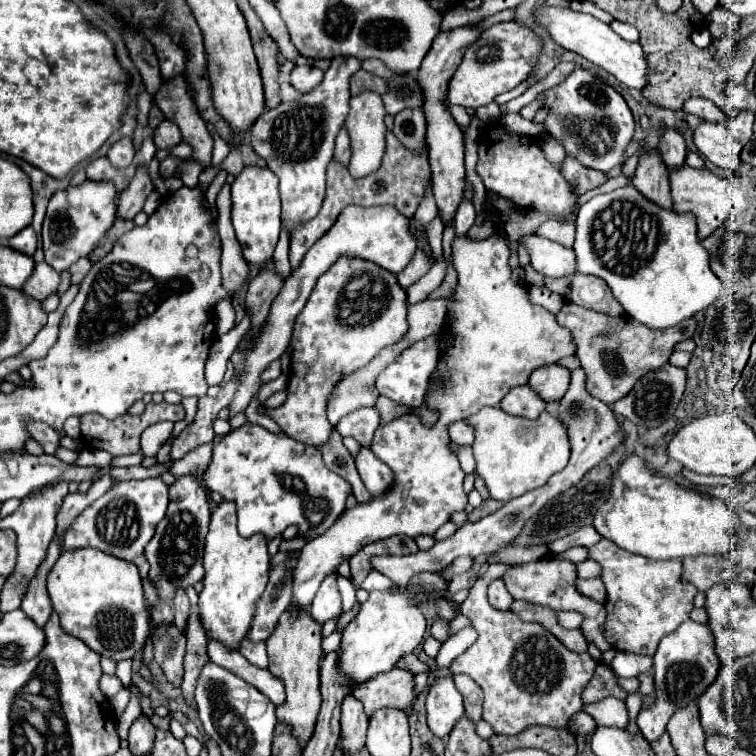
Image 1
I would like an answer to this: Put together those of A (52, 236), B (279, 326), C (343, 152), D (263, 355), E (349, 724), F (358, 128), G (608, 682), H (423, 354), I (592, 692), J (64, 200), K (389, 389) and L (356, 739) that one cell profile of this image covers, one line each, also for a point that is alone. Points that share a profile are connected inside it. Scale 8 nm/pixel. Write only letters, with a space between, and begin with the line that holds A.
A J
B D
C
E L
F
G I
H K

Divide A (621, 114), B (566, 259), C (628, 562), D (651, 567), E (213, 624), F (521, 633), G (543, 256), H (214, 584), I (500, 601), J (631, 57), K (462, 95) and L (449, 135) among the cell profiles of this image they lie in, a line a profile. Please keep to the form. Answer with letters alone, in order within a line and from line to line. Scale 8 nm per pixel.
A
B G
C D
E H
F
I
J
K
L

